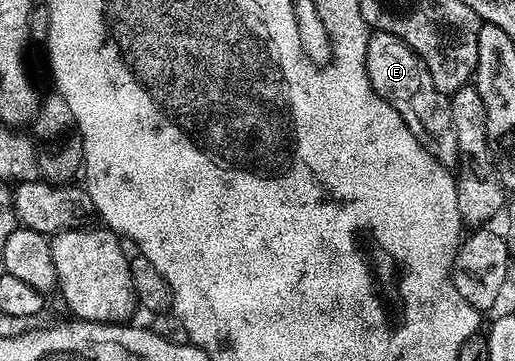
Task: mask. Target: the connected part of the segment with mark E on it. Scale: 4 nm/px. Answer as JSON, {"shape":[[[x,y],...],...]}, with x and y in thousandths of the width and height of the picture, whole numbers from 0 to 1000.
{"shape":[[[726,83],[711,141],[711,191],[726,255],[779,316],[792,360],[812,377],[860,460],[880,468],[889,449],[889,407],[885,360],[878,349],[874,266],[847,249],[847,227],[839,227],[839,205],[831,205],[831,183],[823,183],[817,158],[769,94]]]}

